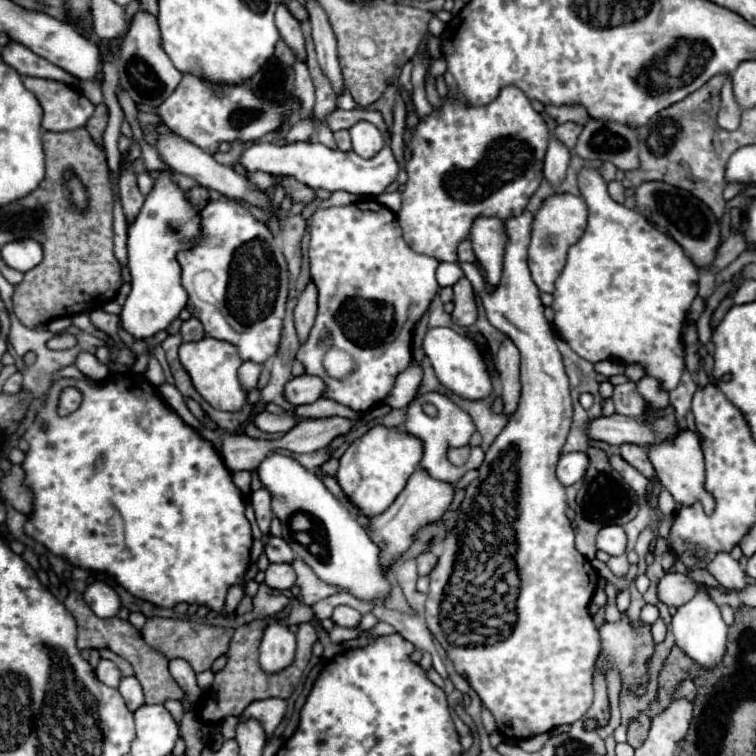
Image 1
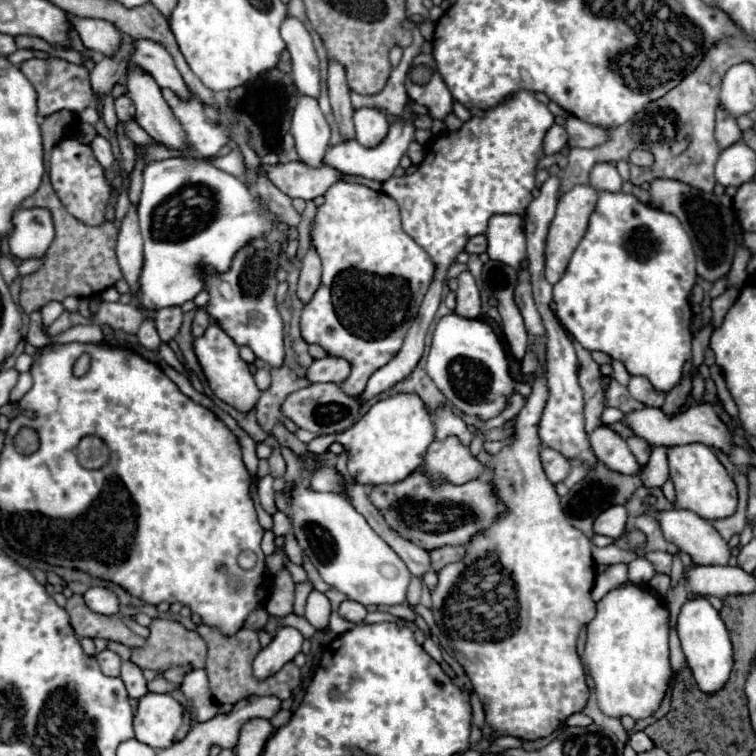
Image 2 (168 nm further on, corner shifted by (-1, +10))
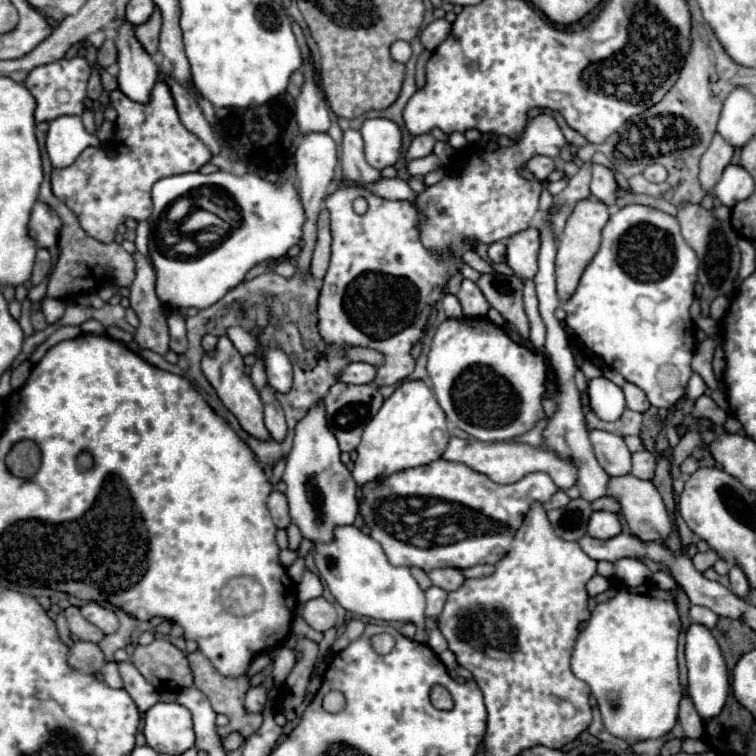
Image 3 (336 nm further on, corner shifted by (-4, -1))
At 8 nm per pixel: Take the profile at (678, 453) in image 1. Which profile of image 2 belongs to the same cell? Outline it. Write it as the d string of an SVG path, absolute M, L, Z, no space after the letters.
M684 444L668 448L666 454L670 462L670 478L676 486L676 508L692 510L704 520L718 520L736 512L736 484L712 452L712 448L704 444Z

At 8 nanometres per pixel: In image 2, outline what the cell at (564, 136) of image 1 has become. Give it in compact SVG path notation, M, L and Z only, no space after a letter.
M554 124L554 126L548 130L546 138L544 138L544 146L546 146L544 152L546 152L546 154L556 154L556 152L560 152L560 150L566 146L566 140L568 140L566 128L560 126L560 124Z

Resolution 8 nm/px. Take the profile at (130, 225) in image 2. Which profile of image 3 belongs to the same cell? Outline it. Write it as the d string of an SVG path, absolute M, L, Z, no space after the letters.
M135 253L137 277L131 285L131 307L139 317L139 327L135 331L135 341L141 349L151 349L159 355L169 351L169 329L167 329L167 307L159 301L155 293L155 271L139 253Z

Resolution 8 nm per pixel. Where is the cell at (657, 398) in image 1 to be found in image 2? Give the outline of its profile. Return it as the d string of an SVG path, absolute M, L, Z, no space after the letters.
M632 376L630 378L630 384L628 384L628 390L630 394L640 400L644 406L656 406L660 408L666 400L666 394L668 392L662 392L662 390L656 390L648 378L644 376Z

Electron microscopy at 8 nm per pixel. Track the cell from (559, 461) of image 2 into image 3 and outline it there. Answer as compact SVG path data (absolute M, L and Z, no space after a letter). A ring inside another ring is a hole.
M437 459L429 465L411 467L397 471L389 477L365 483L361 487L361 503L359 513L365 525L371 529L371 537L383 547L391 565L401 567L419 567L423 571L441 569L441 567L457 567L467 569L479 563L497 563L511 549L511 541L521 527L529 507L533 503L547 503L551 495L557 491L555 483L547 479L543 473L527 475L519 483L499 485L493 483L487 475L473 471L471 467L447 459ZM471 511L483 513L487 521L471 521Z

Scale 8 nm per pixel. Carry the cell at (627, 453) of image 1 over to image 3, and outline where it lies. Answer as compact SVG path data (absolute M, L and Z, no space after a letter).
M639 451L639 453L633 453L633 469L631 469L631 473L635 477L639 477L639 479L649 479L651 481L653 475L655 475L655 465L657 465L657 461L655 461L653 453Z

